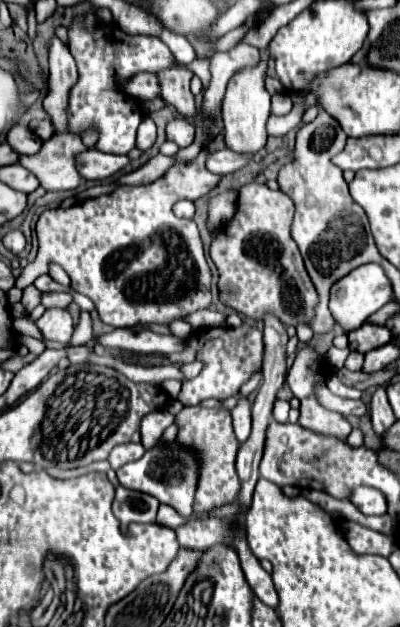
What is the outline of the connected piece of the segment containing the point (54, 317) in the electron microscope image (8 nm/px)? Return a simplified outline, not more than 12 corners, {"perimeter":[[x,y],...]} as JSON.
{"perimeter":[[46,310],[36,326],[44,338],[68,344],[74,322],[68,310]]}

